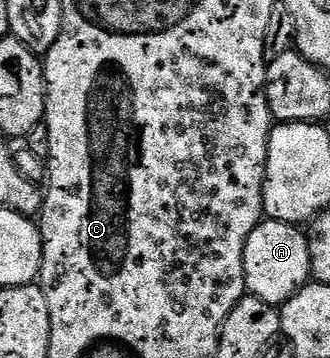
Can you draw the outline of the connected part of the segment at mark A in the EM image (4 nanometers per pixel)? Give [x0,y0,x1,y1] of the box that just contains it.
[244,219,311,307]

